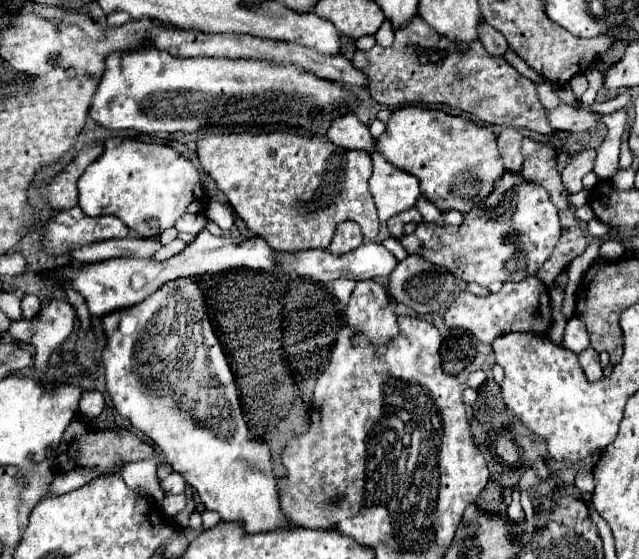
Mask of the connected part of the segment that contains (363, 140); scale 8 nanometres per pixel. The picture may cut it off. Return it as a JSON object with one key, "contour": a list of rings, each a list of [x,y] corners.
{"contour":[[[344,113],[340,117],[336,117],[330,127],[328,127],[328,139],[344,149],[370,149],[372,145],[372,135],[368,131],[368,127],[358,121],[356,115],[352,113]]]}

